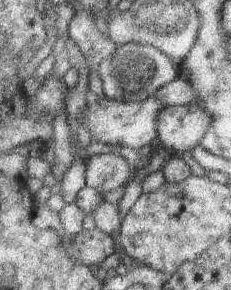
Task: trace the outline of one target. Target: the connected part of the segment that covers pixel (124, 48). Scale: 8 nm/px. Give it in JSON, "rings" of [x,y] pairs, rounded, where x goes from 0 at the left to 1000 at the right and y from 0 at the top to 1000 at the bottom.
{"rings":[[[563,145],[511,162],[502,190],[433,224],[429,262],[468,338],[528,338],[558,352],[606,352],[658,334],[784,259],[779,234],[745,197],[649,152]]]}

